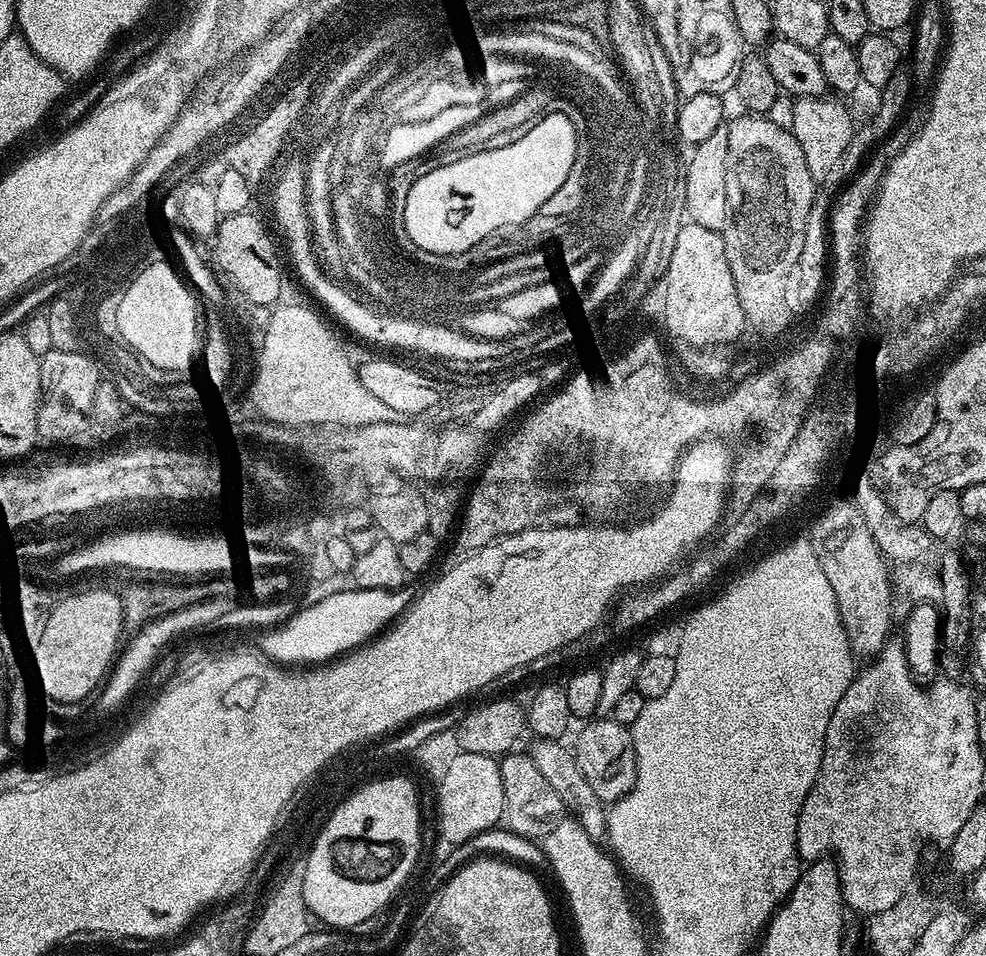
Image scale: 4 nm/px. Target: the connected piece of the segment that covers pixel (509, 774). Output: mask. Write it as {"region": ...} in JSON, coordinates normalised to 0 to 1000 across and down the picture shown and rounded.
{"region":[[[520,785],[506,792],[511,827],[510,861],[515,862],[515,870],[548,881],[566,864],[568,858],[573,857],[574,846],[570,836],[566,835],[565,827],[554,818],[553,811],[546,805],[537,788],[527,786]]]}

